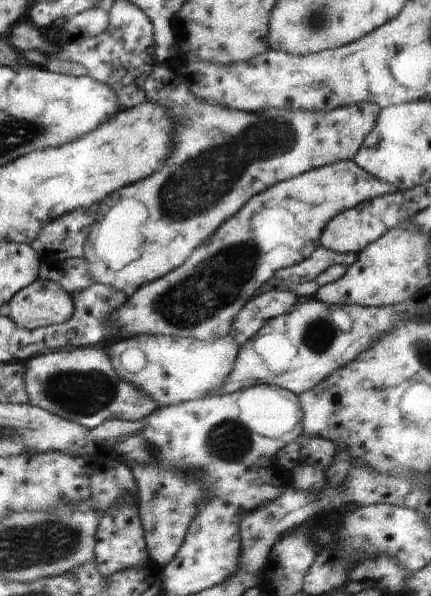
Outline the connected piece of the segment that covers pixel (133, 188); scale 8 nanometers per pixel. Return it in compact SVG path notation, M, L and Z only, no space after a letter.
M160 63L154 66L144 82L144 91L148 100L166 106L173 113L173 120L177 121L177 125L173 134L171 155L164 160L162 167L150 177L124 186L115 194L117 197L134 198L142 202L147 209L148 217L141 227L143 242L140 257L122 269L112 271L103 259L96 255L94 233L89 234L83 247L84 258L89 263L89 272L95 283L111 285L115 290L128 292L180 267L199 245L207 242L227 219L236 215L256 194L311 169L337 161L353 160L366 136L375 126L381 110L376 104L367 101L337 107L327 112L268 108L254 113L230 109L199 100L189 90L184 79L178 76L175 66Z

